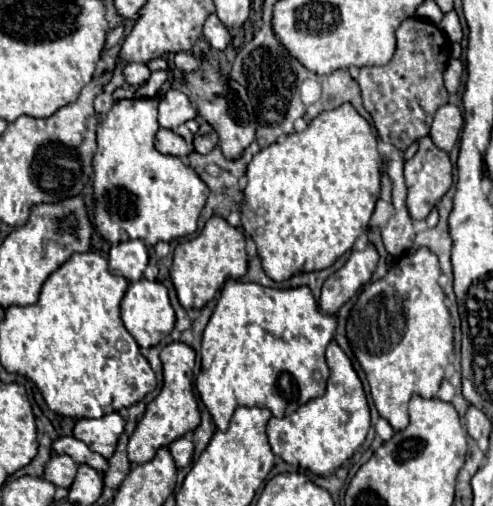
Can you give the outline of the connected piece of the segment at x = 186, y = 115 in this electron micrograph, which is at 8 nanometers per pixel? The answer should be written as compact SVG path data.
M170 88L164 98L160 100L160 106L158 106L158 122L162 128L168 128L168 130L174 130L178 128L180 124L184 124L186 120L192 120L196 118L196 110L194 106L190 104L188 96L182 92L182 90L174 90Z

